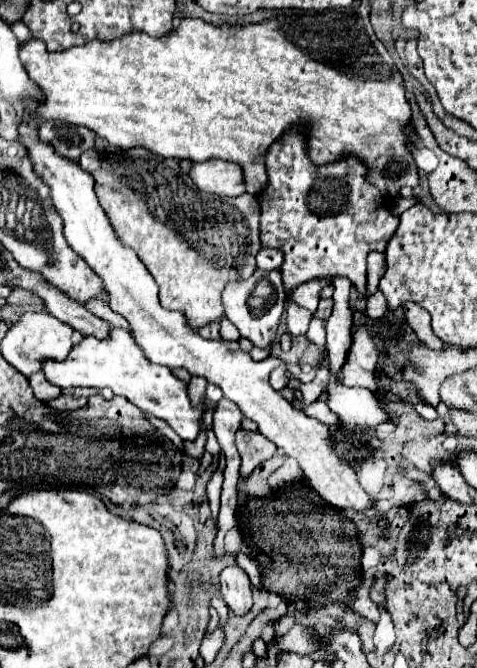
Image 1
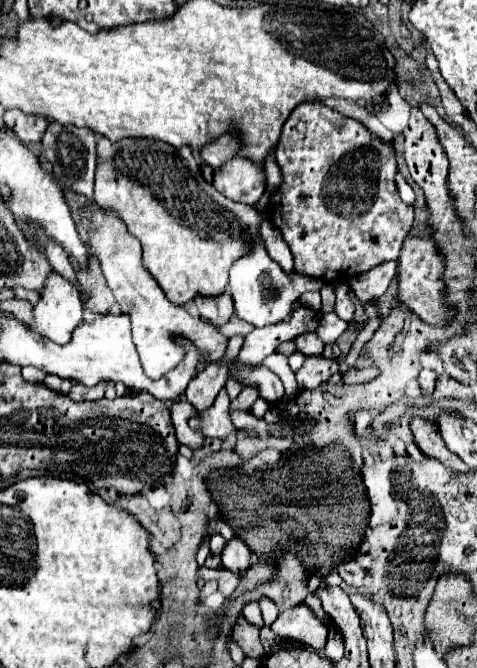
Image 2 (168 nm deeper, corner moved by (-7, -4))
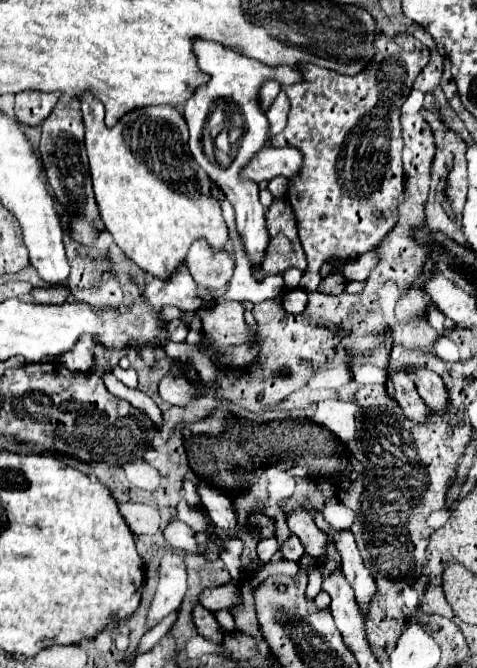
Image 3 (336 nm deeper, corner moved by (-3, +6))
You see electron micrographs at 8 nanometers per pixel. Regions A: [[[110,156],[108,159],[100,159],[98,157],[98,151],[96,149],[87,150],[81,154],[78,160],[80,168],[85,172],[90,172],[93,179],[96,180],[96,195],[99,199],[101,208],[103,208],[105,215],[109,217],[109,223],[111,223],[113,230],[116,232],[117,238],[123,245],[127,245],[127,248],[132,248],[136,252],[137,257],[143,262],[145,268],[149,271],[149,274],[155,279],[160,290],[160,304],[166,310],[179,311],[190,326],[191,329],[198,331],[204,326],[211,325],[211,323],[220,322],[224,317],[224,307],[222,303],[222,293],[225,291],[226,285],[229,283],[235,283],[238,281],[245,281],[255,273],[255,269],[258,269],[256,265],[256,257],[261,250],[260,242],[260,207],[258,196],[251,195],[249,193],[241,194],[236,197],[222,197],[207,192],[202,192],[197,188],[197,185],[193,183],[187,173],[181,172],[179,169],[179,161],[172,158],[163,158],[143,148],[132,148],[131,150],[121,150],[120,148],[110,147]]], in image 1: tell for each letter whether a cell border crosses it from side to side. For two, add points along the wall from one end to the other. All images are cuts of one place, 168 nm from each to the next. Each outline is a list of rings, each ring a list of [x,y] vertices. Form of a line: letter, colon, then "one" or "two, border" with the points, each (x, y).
A: one

